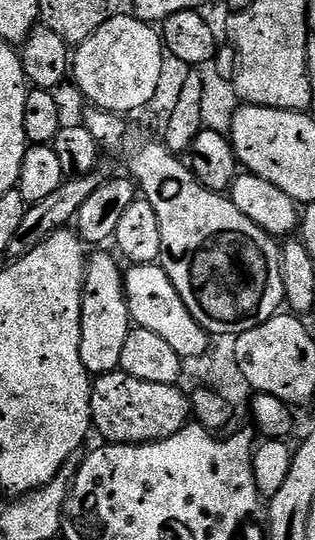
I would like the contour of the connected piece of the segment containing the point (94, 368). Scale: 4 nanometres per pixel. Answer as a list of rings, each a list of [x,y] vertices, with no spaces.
[[[90,254],[85,269],[85,284],[81,286],[79,357],[93,377],[106,375],[120,368],[123,345],[131,330],[123,271],[122,268],[117,268],[118,260],[114,259],[109,255]]]

